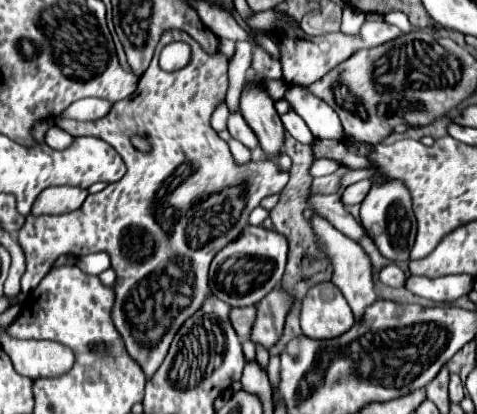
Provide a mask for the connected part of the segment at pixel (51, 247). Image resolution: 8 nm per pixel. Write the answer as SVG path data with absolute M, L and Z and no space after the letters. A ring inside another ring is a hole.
M165 31L155 49L155 57L149 69L139 79L139 89L135 91L135 95L117 101L111 111L97 121L81 123L73 119L63 119L57 123L73 137L91 135L107 141L125 161L125 177L107 185L101 193L87 195L85 203L77 211L71 211L67 215L29 215L19 231L19 243L27 257L27 271L21 279L21 289L25 293L37 287L37 283L49 273L53 261L59 255L80 257L97 251L105 251L111 255L111 267L117 273L113 323L125 339L129 355L137 359L147 379L161 365L161 359L165 357L169 343L177 333L177 327L181 327L181 321L193 315L197 307L201 307L201 303L205 301L205 295L209 295L209 265L213 257L229 241L237 239L237 235L249 221L249 213L261 203L261 199L279 193L289 181L289 173L281 171L273 159L249 161L245 165L235 163L229 145L217 135L217 131L209 123L213 109L219 101L225 99L225 93L227 57L221 51L213 55L205 53L201 45L185 31ZM173 41L183 41L191 47L191 61L183 69L169 73L159 67L159 53L163 45ZM135 135L145 135L151 145L151 151L135 149L131 143L131 137Z

